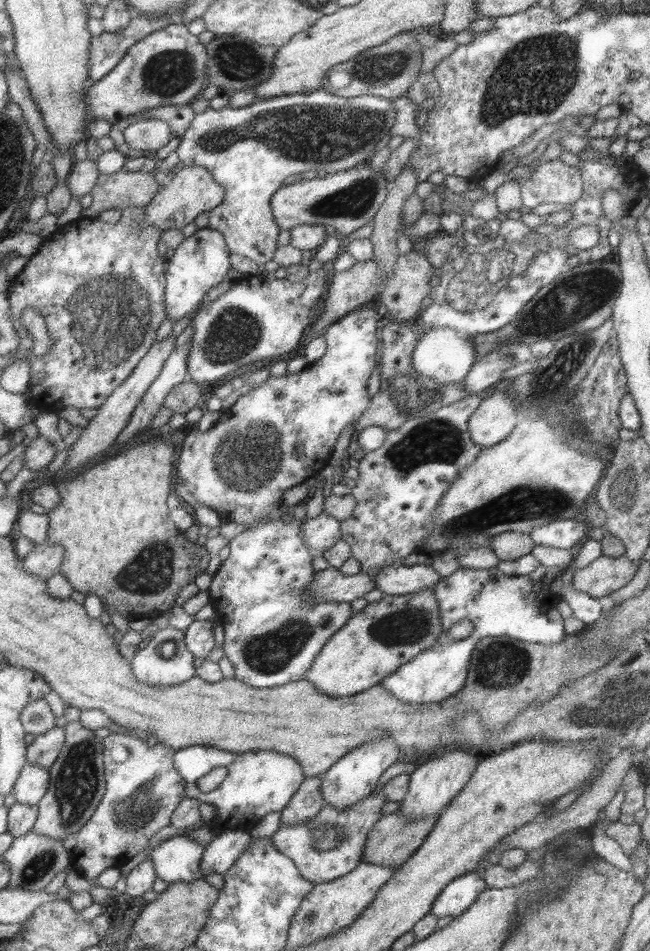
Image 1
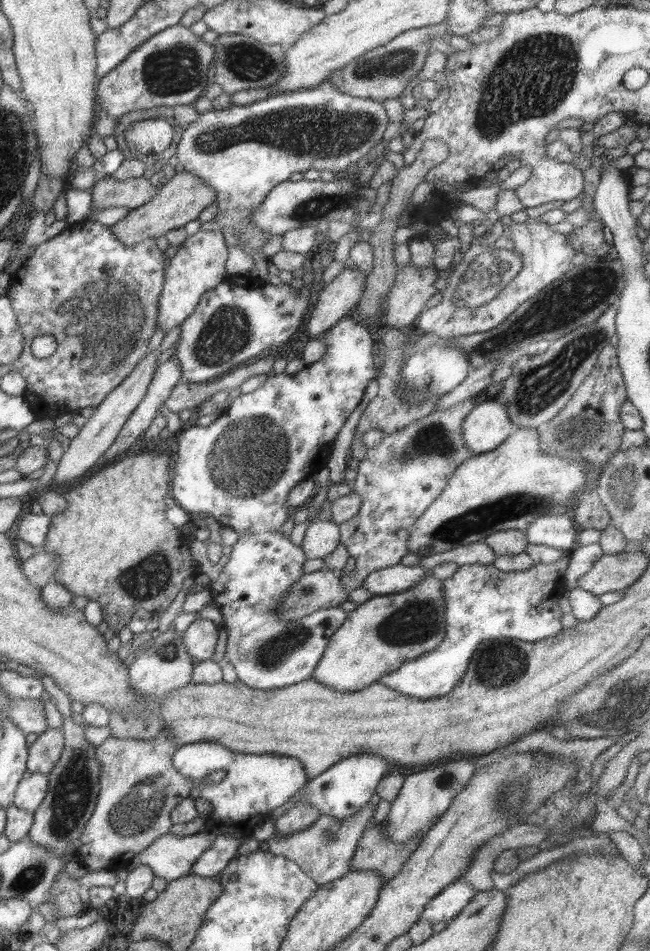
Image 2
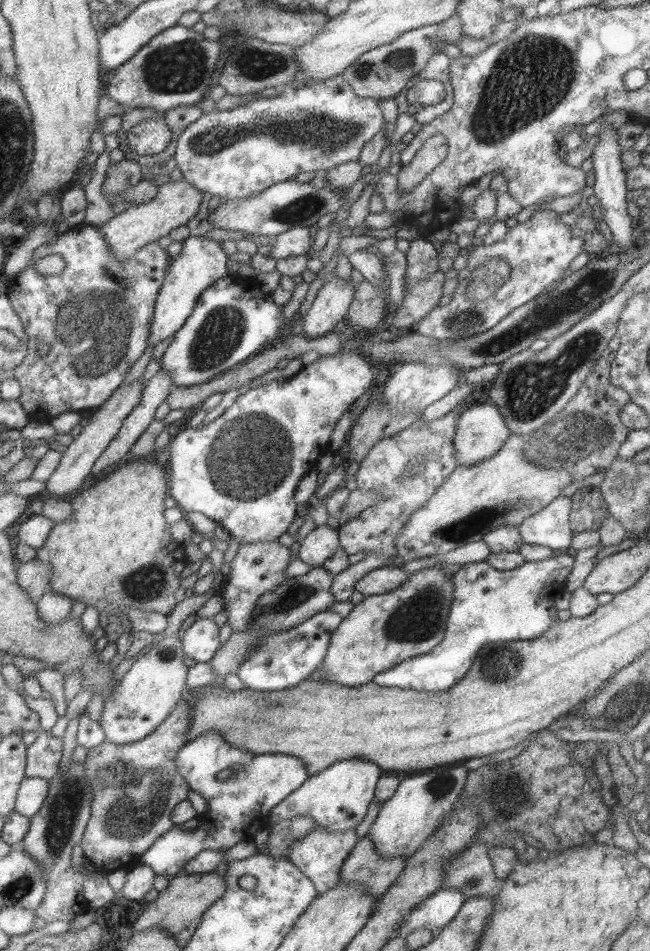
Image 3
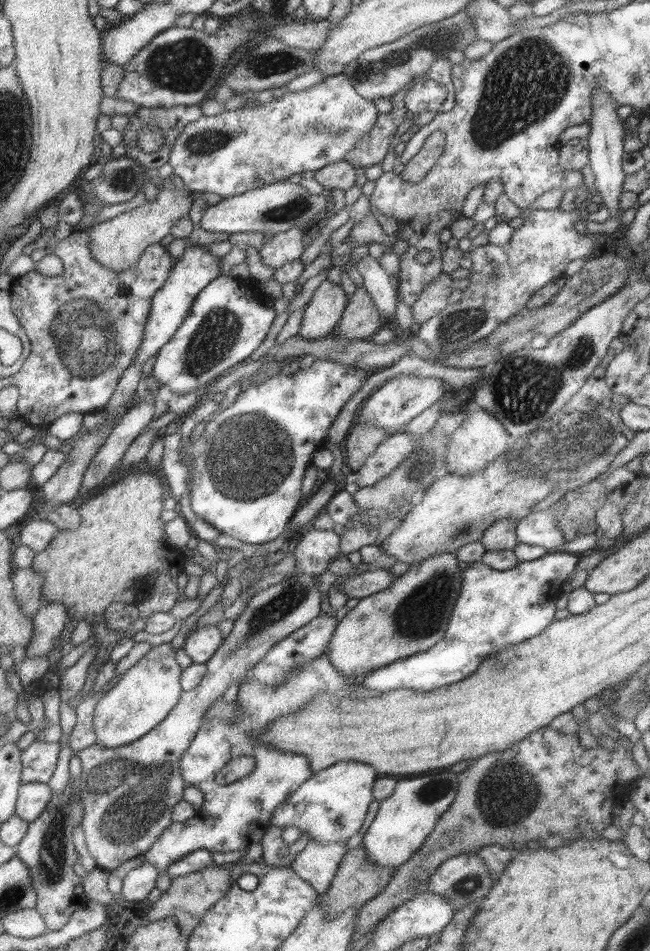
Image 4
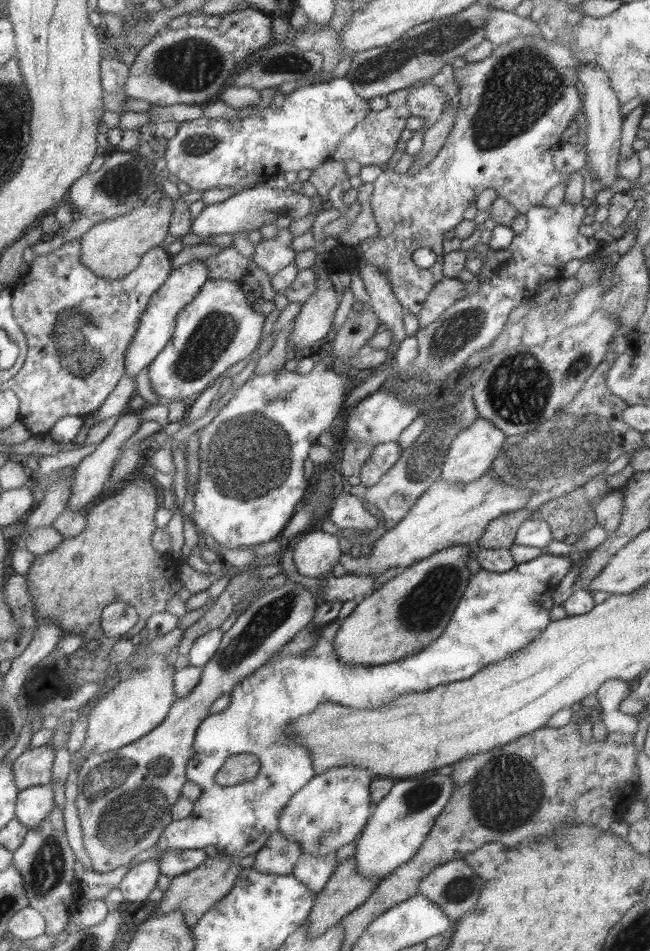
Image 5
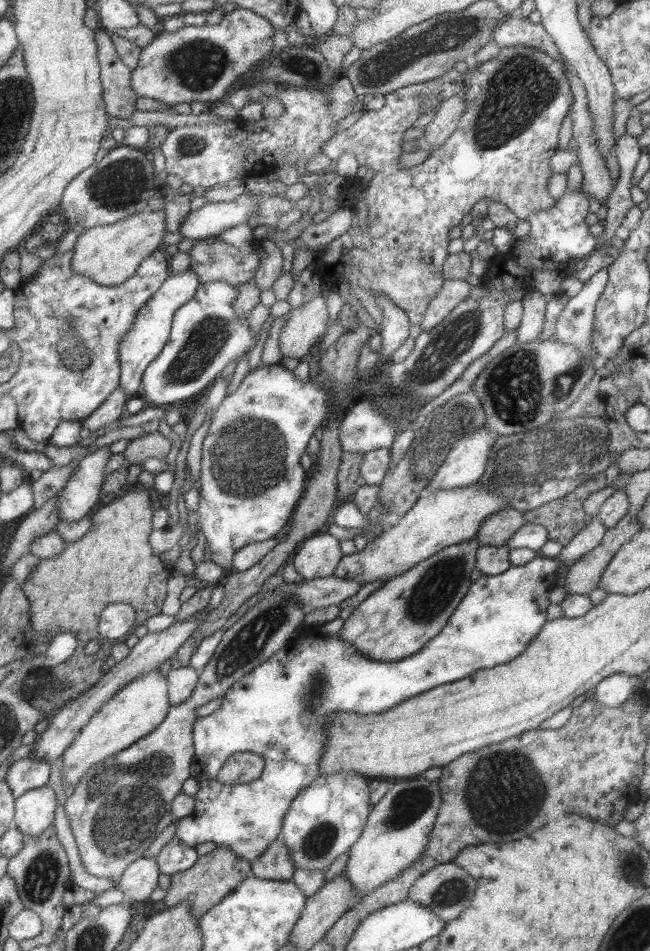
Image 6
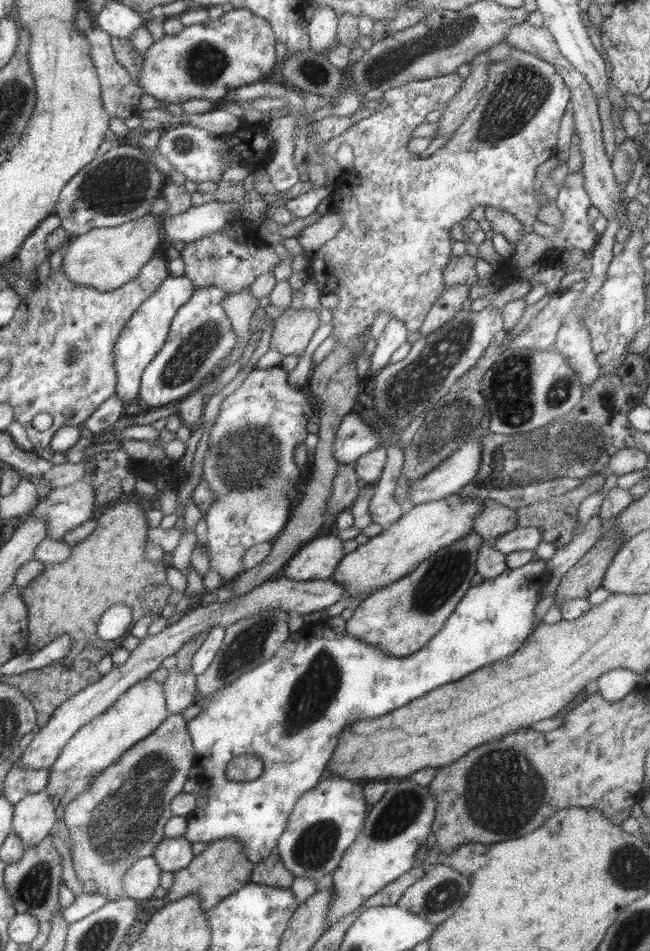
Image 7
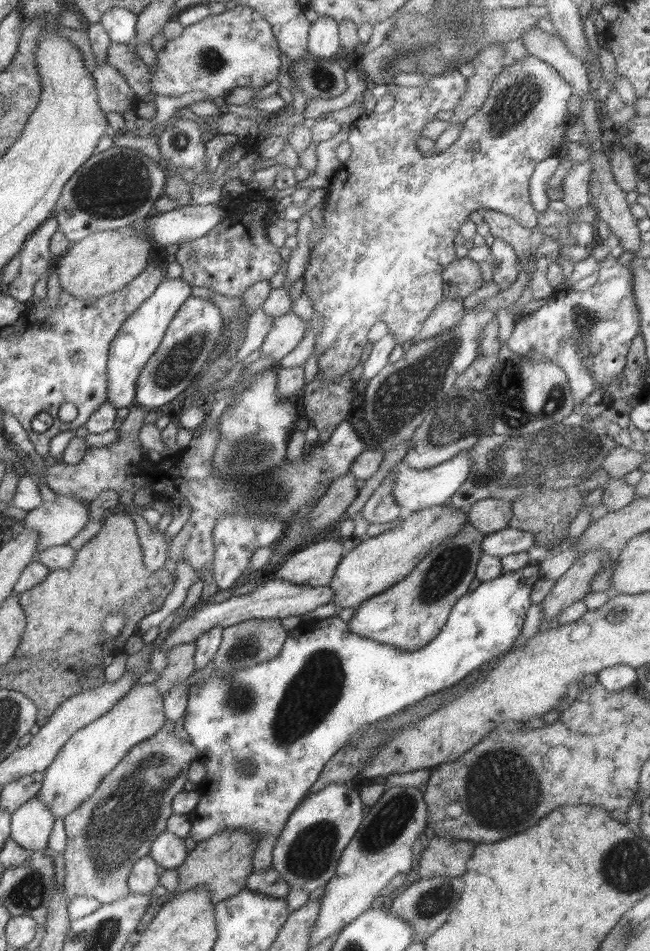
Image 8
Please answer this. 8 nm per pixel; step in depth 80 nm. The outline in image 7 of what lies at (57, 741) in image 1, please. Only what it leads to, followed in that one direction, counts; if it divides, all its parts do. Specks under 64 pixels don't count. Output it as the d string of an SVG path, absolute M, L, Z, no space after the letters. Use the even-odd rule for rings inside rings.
M12 766L3 781L3 797L13 806L26 795L43 791L47 786L48 776L47 769L31 770Z

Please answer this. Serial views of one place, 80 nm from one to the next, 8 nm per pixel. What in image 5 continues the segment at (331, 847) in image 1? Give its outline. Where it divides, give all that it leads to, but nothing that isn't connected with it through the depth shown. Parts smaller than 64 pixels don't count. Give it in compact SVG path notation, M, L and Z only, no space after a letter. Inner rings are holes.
M330 852L325 857L301 854L296 865L293 866L291 874L303 886L316 893L324 888L329 876L331 876L331 873L336 868L336 863L335 852Z

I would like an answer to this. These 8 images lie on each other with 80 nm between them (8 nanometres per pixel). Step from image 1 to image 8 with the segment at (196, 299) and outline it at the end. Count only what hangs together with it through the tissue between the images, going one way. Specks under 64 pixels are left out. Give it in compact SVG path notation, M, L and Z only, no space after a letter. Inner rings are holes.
M166 279L155 288L155 291L149 298L141 303L141 305L121 324L117 334L111 339L107 362L107 400L106 402L115 408L128 408L134 404L135 390L137 388L137 378L139 371L147 362L150 354L160 344L165 330L169 326L169 322L173 320L173 316L177 310L181 308L181 304L188 297L191 297L191 286L187 282L177 279Z

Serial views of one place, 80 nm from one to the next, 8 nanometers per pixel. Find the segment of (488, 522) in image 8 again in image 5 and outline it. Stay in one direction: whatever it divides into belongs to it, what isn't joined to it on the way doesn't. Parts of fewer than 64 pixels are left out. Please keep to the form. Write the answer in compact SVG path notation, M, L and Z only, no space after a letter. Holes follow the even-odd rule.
M516 510L513 511L513 514L502 514L488 524L475 543L483 548L510 548L514 543L513 539L519 525L528 518L530 517L527 510Z

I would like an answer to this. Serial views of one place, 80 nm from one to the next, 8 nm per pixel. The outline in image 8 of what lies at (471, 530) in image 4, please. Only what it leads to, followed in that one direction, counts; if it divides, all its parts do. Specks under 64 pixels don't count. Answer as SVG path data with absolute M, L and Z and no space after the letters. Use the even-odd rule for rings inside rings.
M446 501L417 512L406 512L398 526L361 541L349 552L345 552L327 584L332 592L331 604L341 609L349 606L357 609L364 600L405 578L428 550L465 526L465 509L453 508Z

